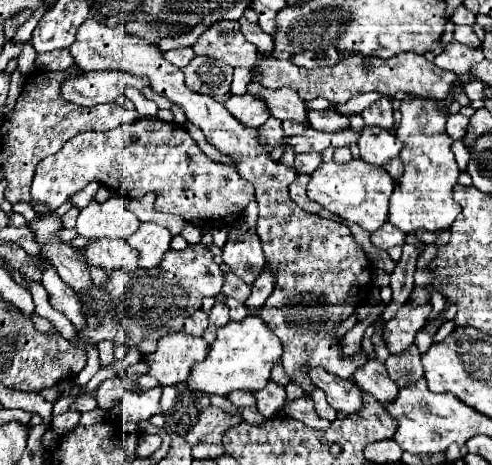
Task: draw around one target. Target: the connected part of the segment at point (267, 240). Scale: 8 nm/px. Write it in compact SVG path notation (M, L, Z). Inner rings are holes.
M86 18L80 28L76 30L76 40L68 46L74 62L78 68L82 68L84 72L90 70L126 70L132 72L136 76L148 76L150 78L150 88L166 98L170 98L176 106L180 106L186 114L186 118L198 126L208 144L212 144L216 150L220 150L222 154L230 156L238 168L238 174L242 174L248 182L252 182L254 190L256 190L256 202L258 202L258 236L262 242L262 250L266 256L266 264L274 270L276 274L276 286L274 292L268 296L266 300L266 308L282 308L286 306L288 310L294 312L262 312L260 318L264 318L264 322L268 322L268 328L280 338L282 346L284 346L284 354L282 354L282 366L284 372L288 374L290 382L298 384L304 390L304 396L312 396L314 392L314 384L308 376L308 368L324 368L340 378L350 378L352 370L356 370L356 366L362 366L366 362L366 354L354 354L352 358L340 358L338 352L338 338L334 338L334 326L342 320L346 320L348 316L354 314L356 306L366 302L370 296L370 262L366 258L366 254L362 252L362 248L356 244L352 232L348 226L326 220L318 214L308 214L304 210L300 210L292 198L288 196L288 186L290 182L296 178L296 170L288 164L284 164L282 160L272 160L270 158L270 150L268 144L260 140L258 136L258 128L246 128L240 126L240 122L236 122L236 118L232 118L232 114L228 114L228 110L224 108L222 102L214 100L212 96L206 94L196 94L192 92L186 84L184 84L184 74L180 68L172 66L170 62L166 62L158 50L156 44L144 42L132 34L128 34L128 30L124 26L108 26L106 22L100 22L96 18Z

